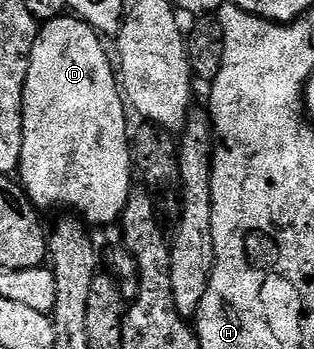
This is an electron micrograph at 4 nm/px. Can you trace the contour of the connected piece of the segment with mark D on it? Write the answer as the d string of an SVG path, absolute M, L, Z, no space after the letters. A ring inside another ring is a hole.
M61 17L47 20L37 30L34 49L30 53L30 69L26 73L26 85L24 86L24 96L22 97L22 157L18 168L18 182L24 188L24 194L29 201L38 209L44 207L69 207L69 212L82 217L83 222L88 225L92 223L112 223L115 224L124 211L124 206L128 204L128 197L134 190L132 175L134 176L134 164L132 161L132 149L130 146L130 127L128 131L128 115L126 110L126 99L122 94L121 84L118 82L118 71L108 60L108 55L104 52L101 36L96 28L84 22L79 17Z

